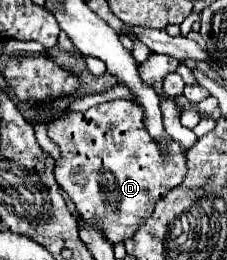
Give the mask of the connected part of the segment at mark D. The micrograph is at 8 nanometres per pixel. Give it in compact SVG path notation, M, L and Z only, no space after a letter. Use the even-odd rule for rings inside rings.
M111 100L97 104L85 112L69 112L47 126L49 138L59 146L61 160L55 164L55 180L73 200L81 220L87 226L95 226L111 244L119 244L131 238L137 228L153 214L155 204L165 198L169 190L181 184L185 168L185 150L173 140L171 160L165 162L157 142L147 134L143 126L143 108L133 100Z

